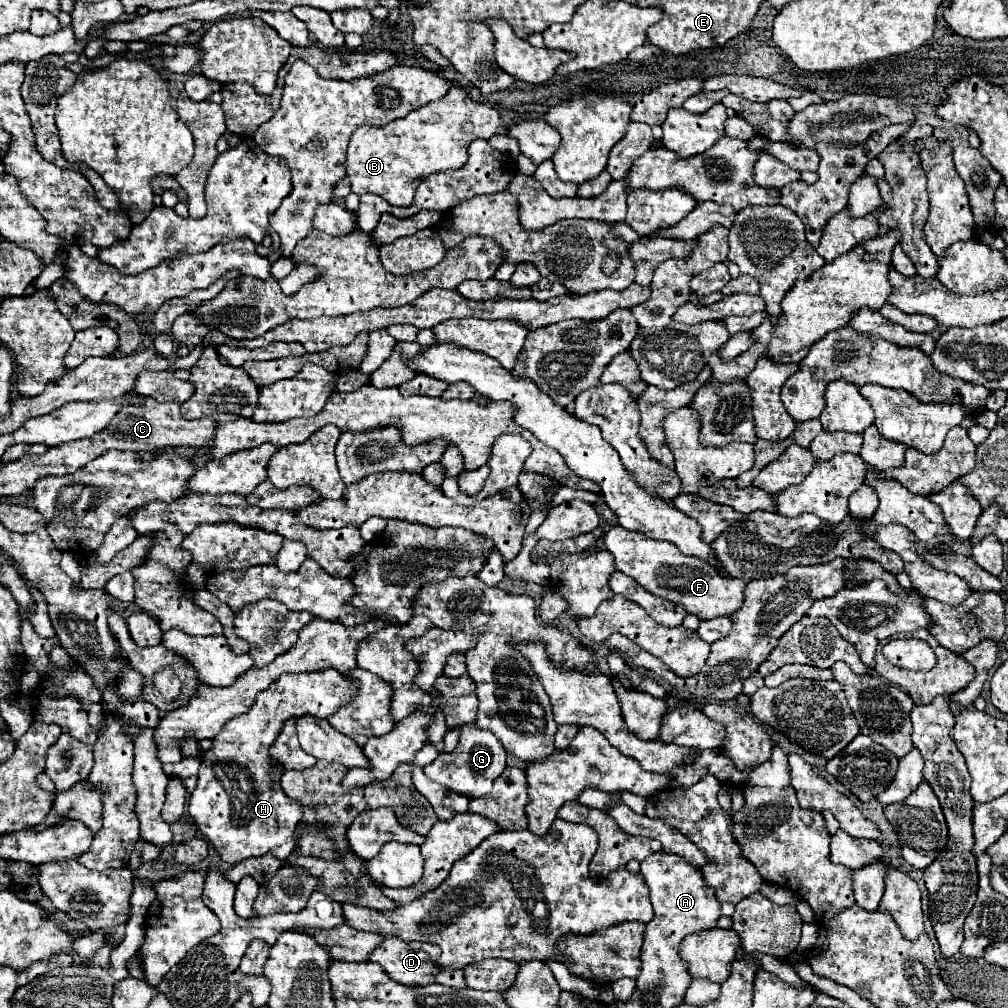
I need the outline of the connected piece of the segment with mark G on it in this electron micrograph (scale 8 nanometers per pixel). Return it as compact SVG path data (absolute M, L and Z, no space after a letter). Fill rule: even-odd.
M465 724L459 734L459 744L449 754L439 754L431 764L423 768L427 778L445 784L447 788L455 790L457 794L463 794L467 798L481 798L491 792L493 780L505 770L507 752L499 738L491 734L489 730L479 730L475 724Z

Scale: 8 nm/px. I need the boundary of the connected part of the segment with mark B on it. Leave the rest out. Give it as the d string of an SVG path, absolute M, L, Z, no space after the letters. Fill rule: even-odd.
M451 86L441 100L421 106L401 120L387 126L359 126L359 130L351 136L347 150L346 175L351 191L359 196L379 194L391 206L411 206L415 190L423 178L435 172L461 168L467 162L467 146L475 138L489 140L491 136L505 132L507 130L497 106L489 102L475 102L463 88Z

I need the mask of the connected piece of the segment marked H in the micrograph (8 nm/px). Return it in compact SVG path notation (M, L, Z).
M321 670L321 672L299 672L299 674L281 674L269 690L263 690L249 712L233 718L223 726L223 730L215 736L213 748L205 752L201 768L199 768L199 780L195 790L189 796L189 814L193 816L199 832L203 838L219 852L223 862L237 864L251 856L263 856L267 852L275 854L279 860L285 860L295 850L295 826L299 824L299 818L303 818L303 810L299 810L299 802L293 798L287 798L283 790L279 788L279 776L281 772L275 772L275 768L269 762L269 748L279 736L279 730L283 728L283 722L287 722L293 716L311 714L315 718L329 718L339 706L353 700L357 686L349 682L343 674L337 670Z

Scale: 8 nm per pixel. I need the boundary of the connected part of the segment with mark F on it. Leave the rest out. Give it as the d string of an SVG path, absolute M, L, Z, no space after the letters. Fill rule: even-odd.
M621 526L611 528L603 536L603 542L615 556L615 566L619 572L635 578L647 592L681 604L687 612L699 616L701 620L731 616L743 604L743 580L721 576L713 566L709 566L709 562L681 554L671 542L651 540L645 534L629 532Z

